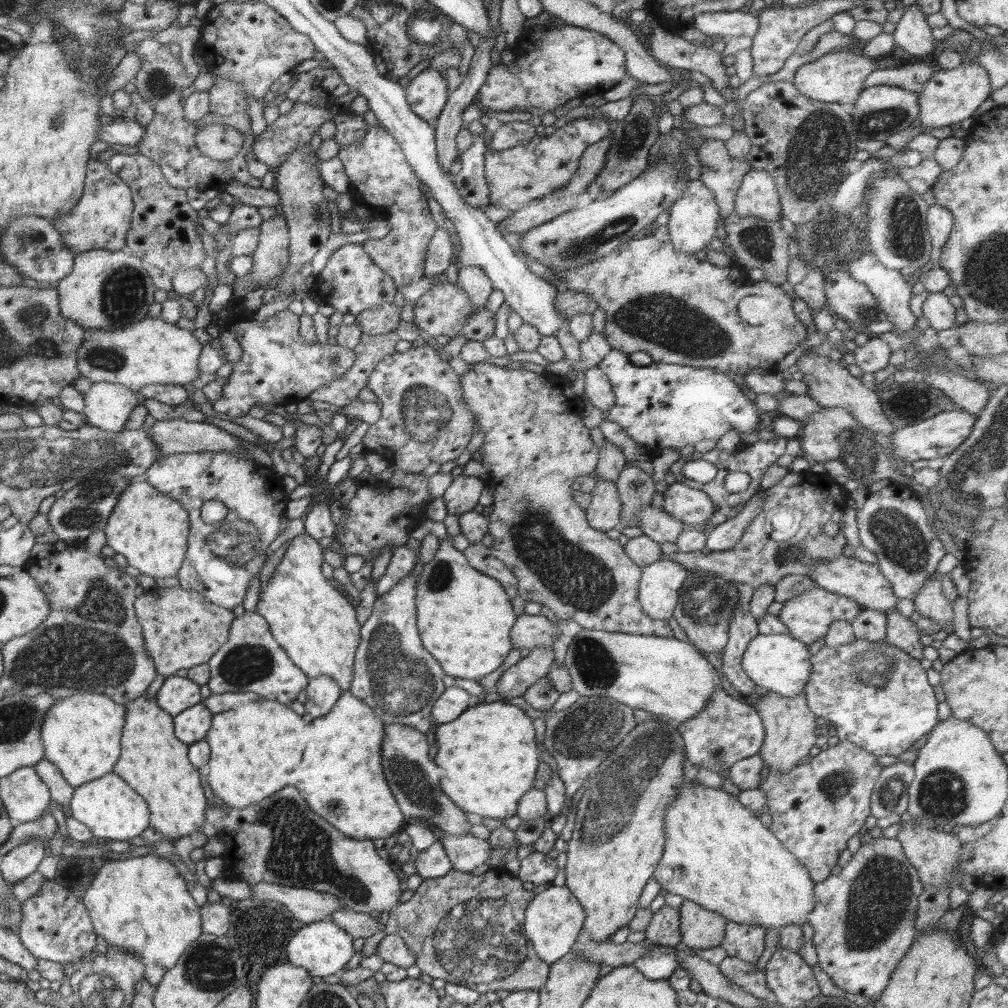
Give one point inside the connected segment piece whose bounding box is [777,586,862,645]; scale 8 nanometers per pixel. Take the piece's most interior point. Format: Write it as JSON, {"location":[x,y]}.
{"location":[807,616]}

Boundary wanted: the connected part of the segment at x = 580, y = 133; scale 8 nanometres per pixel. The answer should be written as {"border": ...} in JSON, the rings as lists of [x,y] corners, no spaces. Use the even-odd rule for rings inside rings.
{"border":[[[602,115],[575,119],[557,128],[550,136],[534,136],[528,144],[507,150],[490,150],[485,155],[485,178],[490,204],[518,211],[528,203],[562,190],[570,183],[580,165],[582,154],[592,145],[609,136],[608,122]]]}

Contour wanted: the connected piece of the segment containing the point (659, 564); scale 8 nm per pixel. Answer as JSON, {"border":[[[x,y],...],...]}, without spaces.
{"border":[[[668,558],[641,567],[638,598],[646,616],[662,622],[673,616],[678,589],[688,576],[687,569]]]}

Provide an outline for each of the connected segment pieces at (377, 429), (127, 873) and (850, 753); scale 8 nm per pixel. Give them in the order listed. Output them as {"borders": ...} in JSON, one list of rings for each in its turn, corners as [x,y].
{"borders":[[[[430,345],[385,356],[374,367],[366,387],[376,394],[381,405],[381,416],[380,420],[370,425],[362,444],[366,450],[387,460],[392,468],[404,473],[421,473],[431,462],[442,465],[457,460],[470,442],[475,422],[472,418],[473,412],[463,399],[461,378],[454,372],[451,364],[442,360],[436,349]]],[[[158,855],[138,857],[122,856],[119,860],[106,860],[100,869],[95,869],[92,882],[82,900],[93,924],[93,931],[102,936],[109,946],[125,948],[141,958],[144,963],[146,986],[157,986],[164,973],[174,968],[187,946],[203,933],[201,908],[188,892],[186,881],[177,868]]],[[[844,740],[827,750],[815,750],[808,764],[796,766],[786,774],[770,772],[765,779],[761,779],[759,788],[766,795],[766,811],[772,816],[772,825],[769,829],[787,847],[788,852],[806,867],[814,882],[824,881],[831,875],[830,870],[836,866],[840,853],[847,849],[846,842],[859,832],[866,818],[871,815],[872,789],[882,770],[884,768],[880,766],[874,754],[853,742]]]]}

